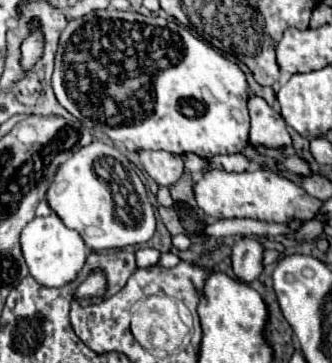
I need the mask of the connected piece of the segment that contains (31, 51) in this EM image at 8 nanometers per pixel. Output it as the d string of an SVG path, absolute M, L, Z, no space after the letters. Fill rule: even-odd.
M33 32L21 46L21 52L23 52L23 68L29 70L37 60L39 56L43 54L43 38L41 34Z

